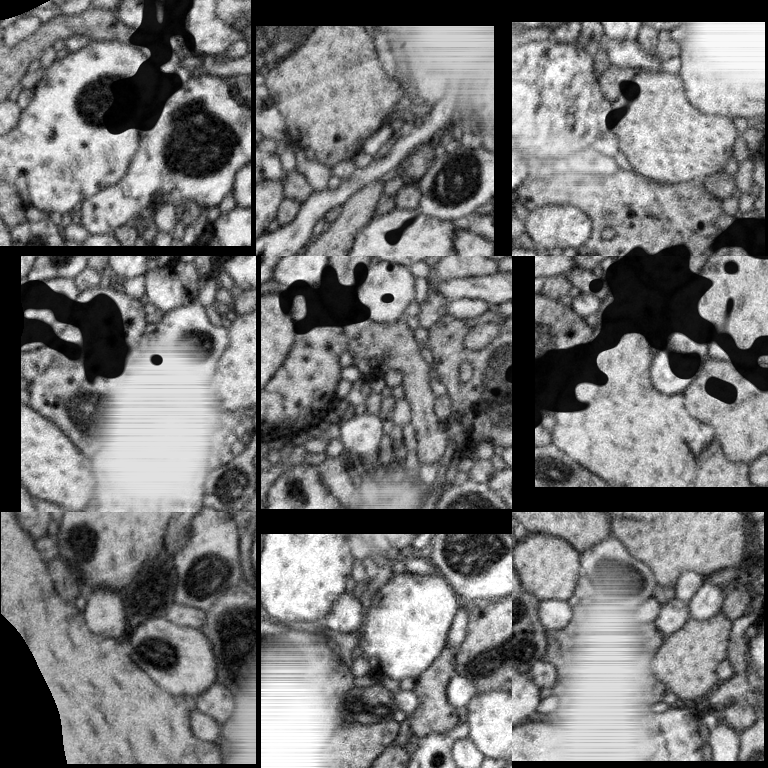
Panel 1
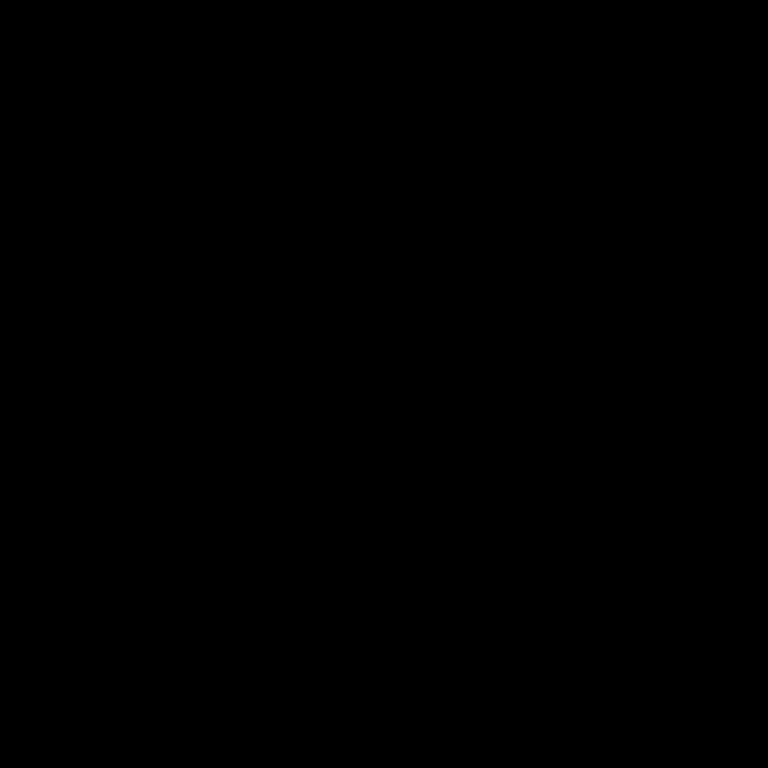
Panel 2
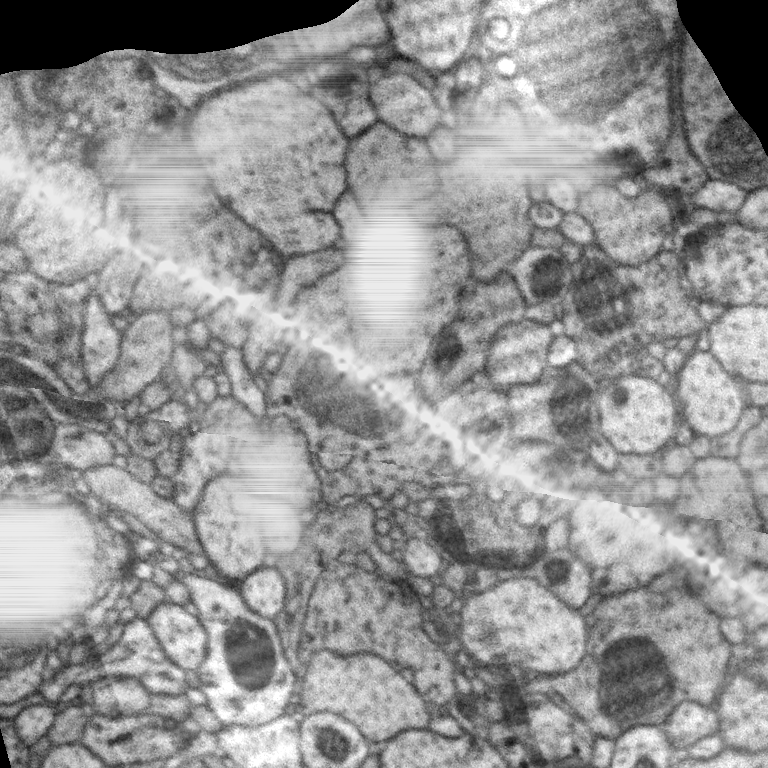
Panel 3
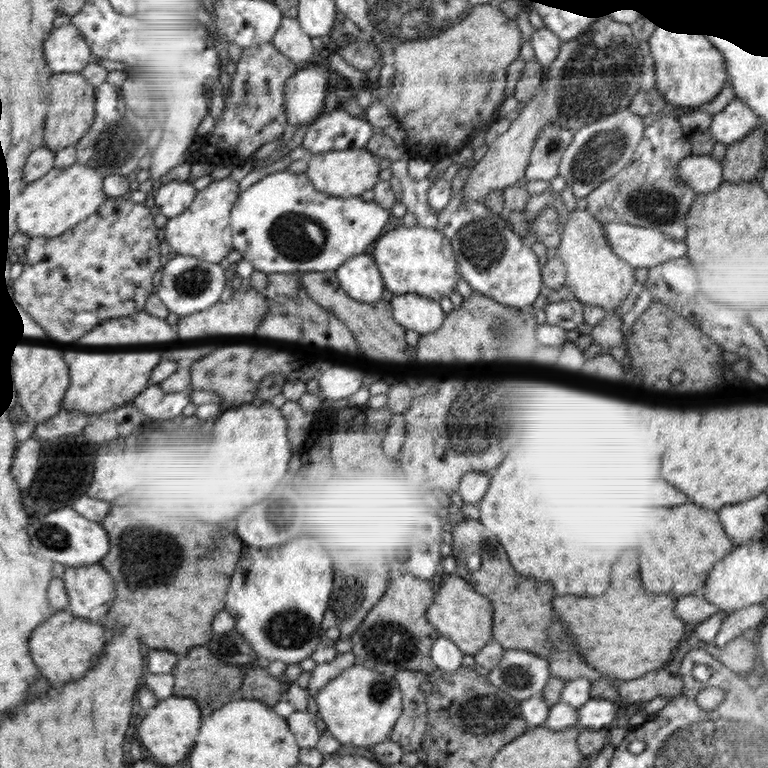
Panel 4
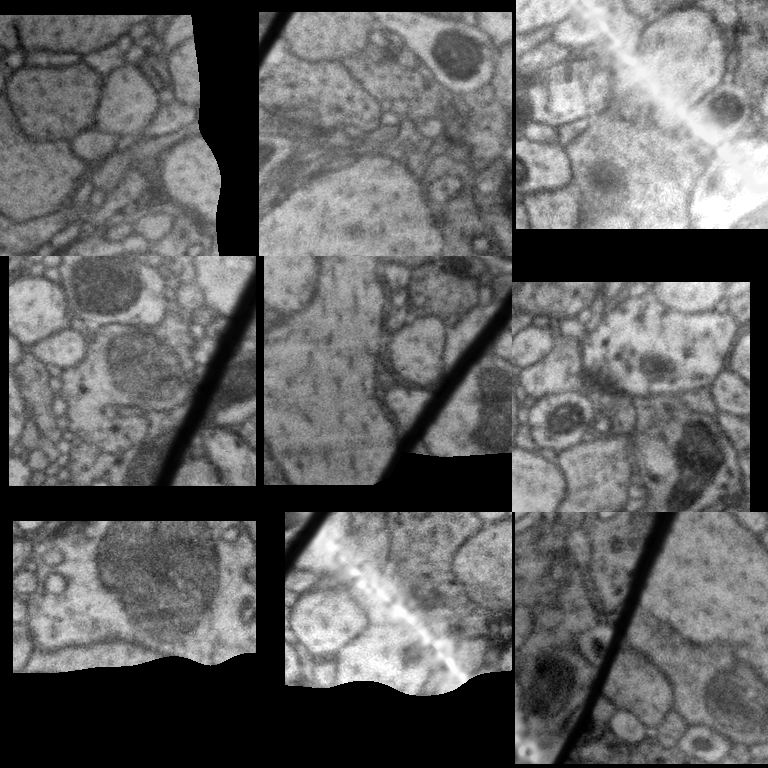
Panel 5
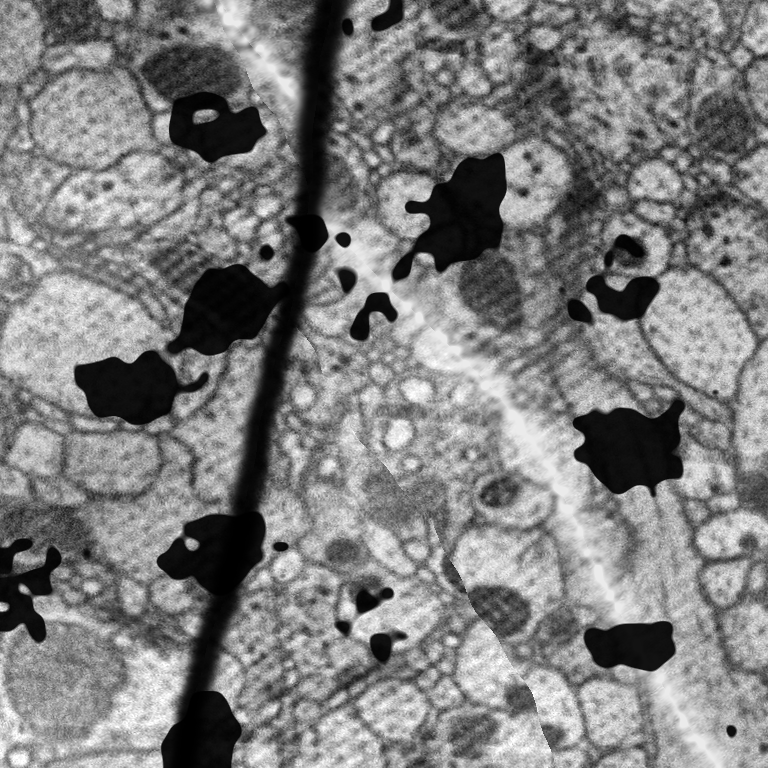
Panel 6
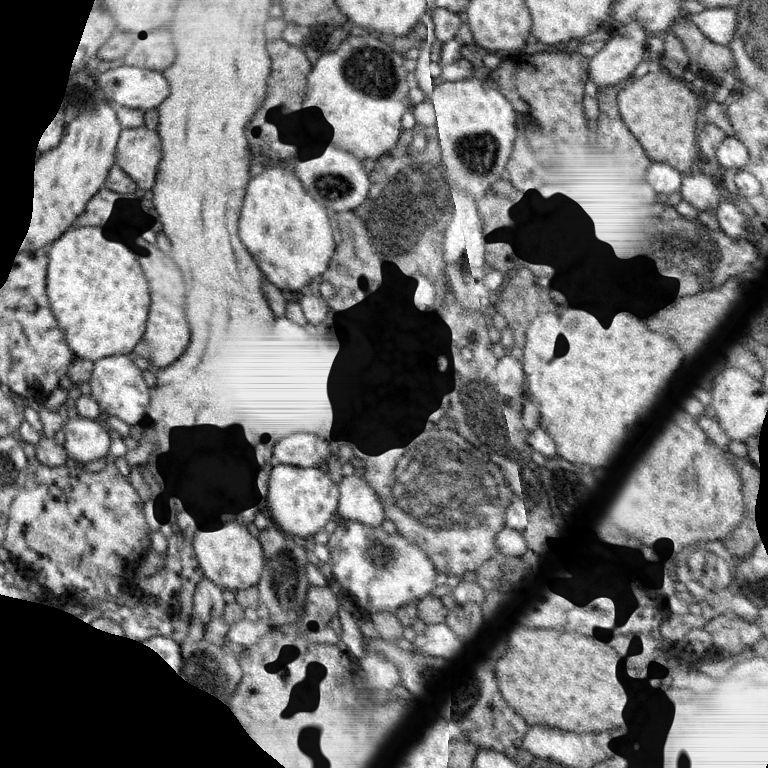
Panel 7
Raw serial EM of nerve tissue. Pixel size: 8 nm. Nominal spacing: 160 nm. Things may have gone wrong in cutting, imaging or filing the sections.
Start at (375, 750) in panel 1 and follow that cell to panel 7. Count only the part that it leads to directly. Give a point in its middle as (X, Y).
(311, 2)

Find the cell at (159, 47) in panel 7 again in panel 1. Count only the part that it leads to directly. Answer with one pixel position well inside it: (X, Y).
(218, 701)

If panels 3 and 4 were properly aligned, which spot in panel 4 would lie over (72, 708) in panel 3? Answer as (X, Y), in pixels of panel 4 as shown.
(309, 47)

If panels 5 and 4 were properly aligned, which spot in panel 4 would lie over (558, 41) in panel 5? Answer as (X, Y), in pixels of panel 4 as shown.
(123, 411)

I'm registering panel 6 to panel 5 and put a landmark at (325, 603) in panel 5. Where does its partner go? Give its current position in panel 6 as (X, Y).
(389, 691)

